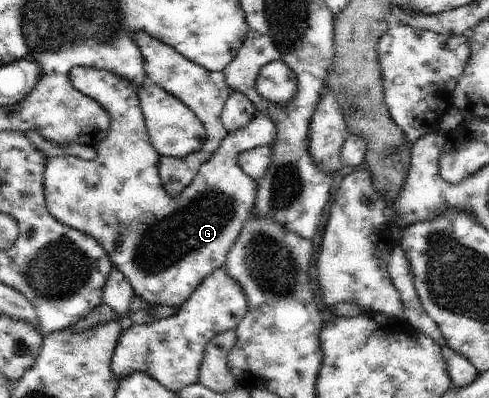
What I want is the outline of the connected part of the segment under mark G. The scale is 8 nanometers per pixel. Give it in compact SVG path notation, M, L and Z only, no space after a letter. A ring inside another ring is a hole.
M79 66L71 70L70 76L78 92L90 96L103 106L111 118L111 125L106 138L97 142L97 157L93 160L73 156L49 159L43 172L45 208L51 217L63 225L92 235L107 251L115 269L131 283L136 298L142 299L147 305L182 305L210 273L224 266L227 254L250 217L259 184L244 174L239 165L239 156L259 146L272 147L277 137L276 125L267 114L257 111L257 115L243 129L227 133L212 158L198 169L190 185L176 198L172 198L164 189L159 175L161 157L151 145L143 109L137 97L140 88L132 86L125 78L95 68ZM134 219L138 219L140 227L146 225L142 235L129 232L128 227Z

